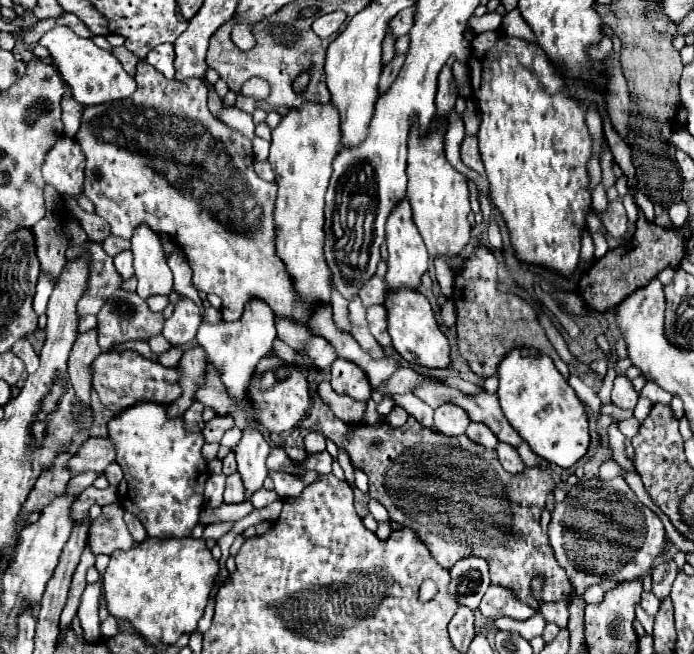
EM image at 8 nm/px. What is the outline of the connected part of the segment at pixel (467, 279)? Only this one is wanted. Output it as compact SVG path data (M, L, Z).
M478 247L474 249L474 257L464 263L464 269L456 275L454 283L454 305L458 313L456 331L458 331L458 347L470 369L480 377L492 377L498 371L498 363L512 351L514 347L534 347L536 351L548 355L556 369L568 379L570 371L566 363L558 357L556 349L548 341L536 311L514 293L500 293L496 287L496 257L490 249Z

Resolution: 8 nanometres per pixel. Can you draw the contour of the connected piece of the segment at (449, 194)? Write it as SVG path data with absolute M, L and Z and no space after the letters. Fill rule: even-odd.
M436 117L440 129L434 133L426 133L422 139L418 135L418 127L412 127L408 137L408 189L406 199L412 207L412 219L418 227L430 257L438 255L460 255L460 251L470 241L470 195L468 183L462 173L452 169L452 165L444 157L444 133L448 129L448 121L444 117Z

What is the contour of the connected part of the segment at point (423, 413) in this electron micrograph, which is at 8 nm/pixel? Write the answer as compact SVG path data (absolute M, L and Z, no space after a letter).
M396 395L394 403L402 405L408 414L413 416L422 427L434 429L432 427L432 409L429 405L420 401L418 397L414 397L414 395Z

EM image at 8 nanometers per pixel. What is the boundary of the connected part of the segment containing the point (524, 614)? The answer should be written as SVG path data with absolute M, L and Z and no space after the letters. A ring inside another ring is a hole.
M498 585L488 587L486 595L482 597L478 611L488 621L494 621L498 617L510 617L510 619L516 619L516 621L524 621L524 619L534 615L532 607L518 603L518 599L514 599L514 595L510 595L510 589L498 587Z

